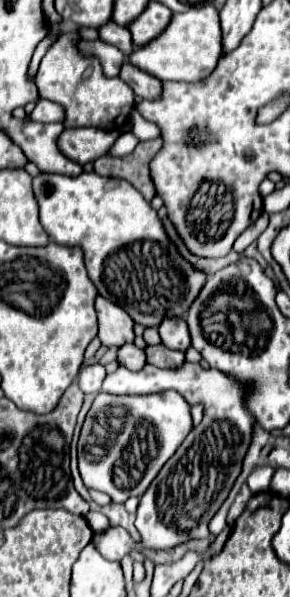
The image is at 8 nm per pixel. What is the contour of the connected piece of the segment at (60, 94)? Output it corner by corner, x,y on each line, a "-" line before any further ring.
70,30
70,32
62,32
60,38
50,46
36,74
40,98
64,106
66,110
64,126
68,128
94,126
104,130
120,130
122,124
128,122
130,110
134,106
134,92
120,78
104,76
100,60
96,56
86,56
78,50
76,44
80,40
82,40
80,32

